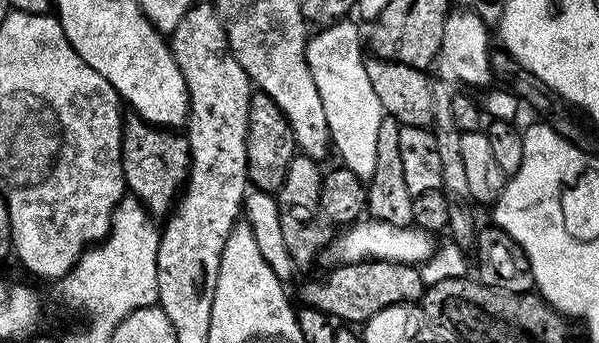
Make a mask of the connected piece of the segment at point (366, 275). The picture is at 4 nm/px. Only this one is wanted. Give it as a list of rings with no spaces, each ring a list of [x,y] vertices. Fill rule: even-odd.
[[[360,261],[332,269],[335,270],[325,279],[309,281],[300,287],[299,303],[349,325],[364,324],[369,317],[385,307],[414,304],[425,292],[421,272],[412,265],[398,264],[395,261]]]

